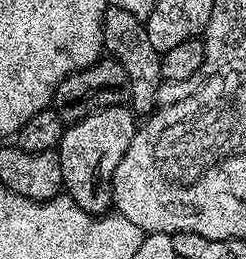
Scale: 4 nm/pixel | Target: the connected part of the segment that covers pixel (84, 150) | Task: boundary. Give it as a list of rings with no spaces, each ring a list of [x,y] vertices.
[[[122,103],[115,107],[107,107],[87,115],[82,121],[72,122],[61,137],[59,156],[63,167],[63,189],[69,193],[69,201],[83,207],[83,211],[94,215],[105,215],[114,208],[113,204],[113,176],[123,163],[123,155],[127,155],[127,147],[131,147],[131,139],[137,134],[138,118],[128,104]]]

